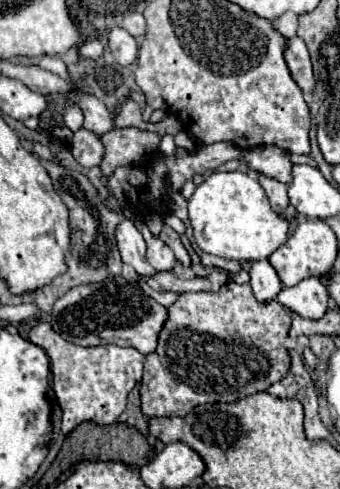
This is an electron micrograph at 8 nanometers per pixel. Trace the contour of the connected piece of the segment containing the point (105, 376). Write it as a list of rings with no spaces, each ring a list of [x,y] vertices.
[[[39,321],[30,331],[30,341],[42,347],[52,363],[52,387],[62,407],[62,433],[72,431],[82,421],[96,425],[116,423],[126,407],[128,393],[142,377],[144,355],[132,347],[104,345],[104,347],[78,347],[64,341],[47,322]]]

